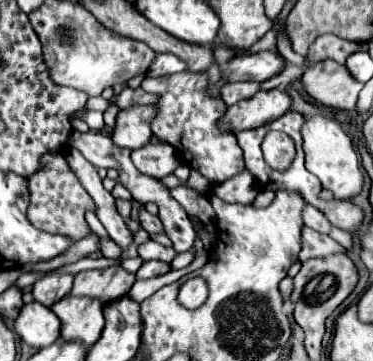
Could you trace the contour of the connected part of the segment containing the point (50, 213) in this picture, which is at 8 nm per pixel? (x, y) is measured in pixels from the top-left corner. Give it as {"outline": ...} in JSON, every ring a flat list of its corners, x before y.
{"outline":[[47,154,43,158,43,170,37,172,35,178,29,178,29,190,31,190,31,206,27,216,37,228,55,234,65,234,77,240,89,234,89,226,83,216,87,210,95,210,95,206,87,190,81,186,79,178,69,170,63,154]]}

